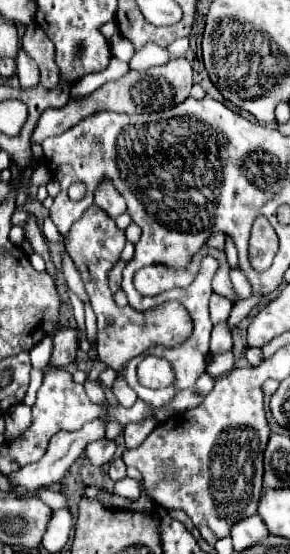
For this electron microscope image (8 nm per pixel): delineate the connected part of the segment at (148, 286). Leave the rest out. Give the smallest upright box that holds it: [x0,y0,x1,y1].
[134,254,200,296]

